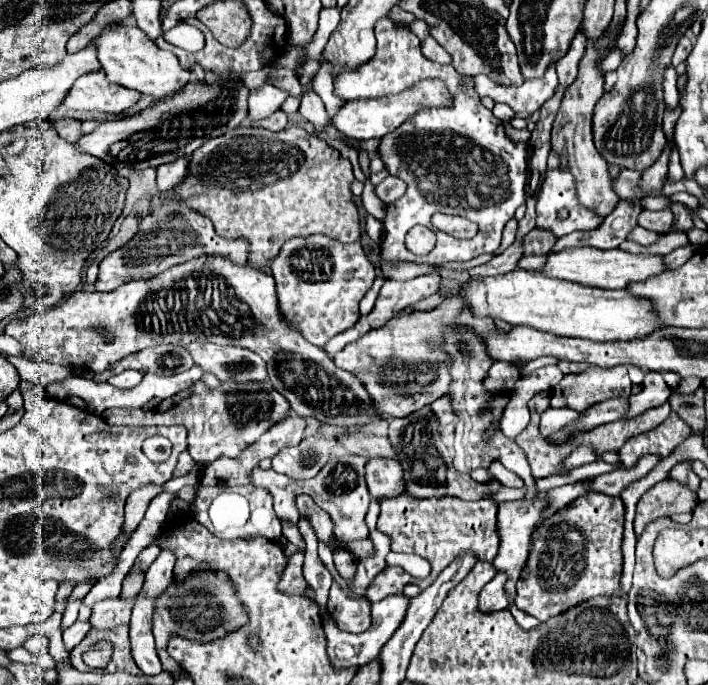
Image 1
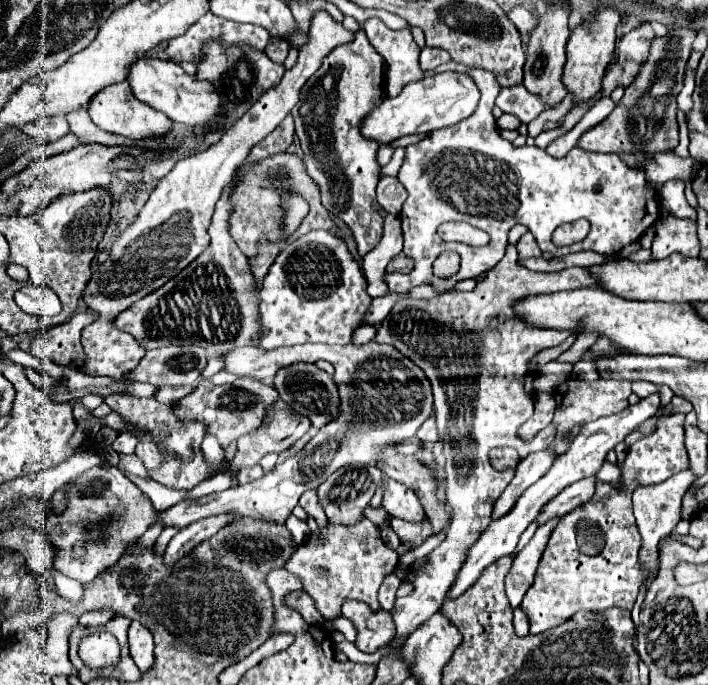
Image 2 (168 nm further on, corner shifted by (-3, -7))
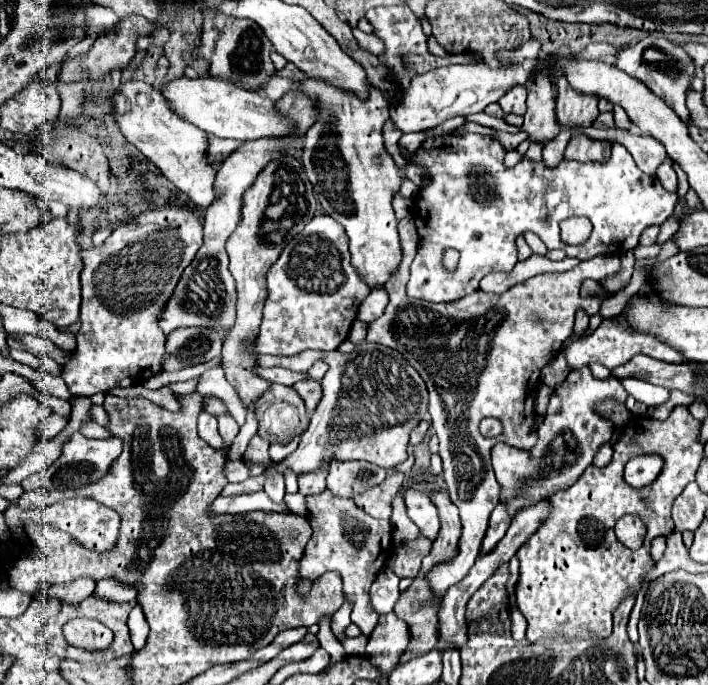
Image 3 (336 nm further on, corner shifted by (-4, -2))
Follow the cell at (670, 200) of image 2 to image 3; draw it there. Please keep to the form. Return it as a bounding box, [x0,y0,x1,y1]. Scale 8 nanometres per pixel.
[657,157,677,191]

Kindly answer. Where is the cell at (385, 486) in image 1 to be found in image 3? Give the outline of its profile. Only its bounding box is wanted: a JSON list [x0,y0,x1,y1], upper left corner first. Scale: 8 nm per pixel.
[405,489,441,541]

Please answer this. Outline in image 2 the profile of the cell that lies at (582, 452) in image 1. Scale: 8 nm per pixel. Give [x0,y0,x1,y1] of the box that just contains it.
[448,392,660,598]

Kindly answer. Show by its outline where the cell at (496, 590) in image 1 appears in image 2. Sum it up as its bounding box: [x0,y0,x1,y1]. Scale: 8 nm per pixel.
[506,518,560,608]

